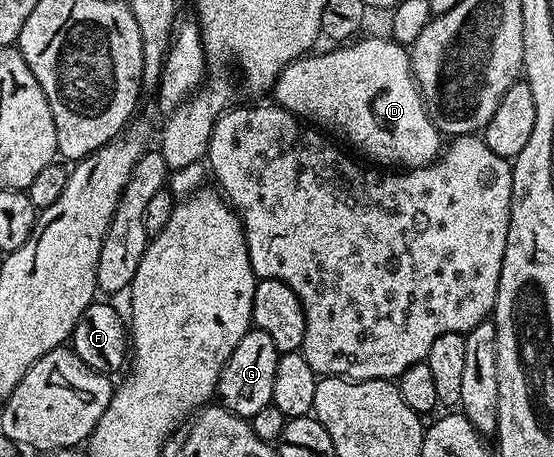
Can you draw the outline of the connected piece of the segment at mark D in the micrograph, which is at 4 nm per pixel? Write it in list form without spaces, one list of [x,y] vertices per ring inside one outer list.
[[[390,37],[364,38],[288,63],[276,78],[275,106],[325,132],[333,131],[328,133],[337,140],[345,139],[349,148],[357,147],[362,154],[389,163],[389,168],[411,169],[433,163],[441,154],[442,136],[428,116],[420,86],[412,76],[409,48]]]

